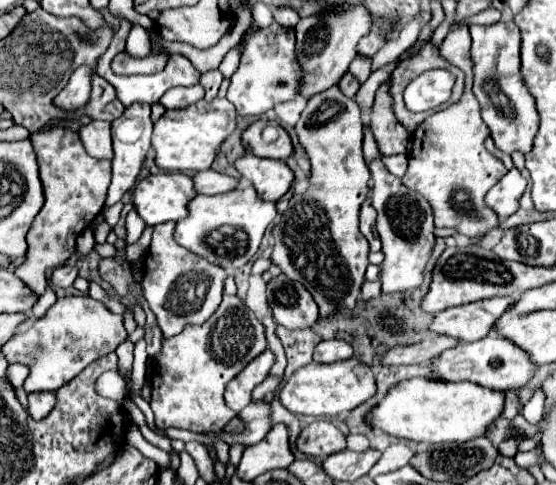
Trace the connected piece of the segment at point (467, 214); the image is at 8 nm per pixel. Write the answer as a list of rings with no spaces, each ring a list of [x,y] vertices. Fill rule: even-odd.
[[[451,29],[441,45],[441,55],[465,73],[465,93],[457,103],[427,117],[415,129],[413,151],[409,155],[409,167],[403,175],[403,183],[409,189],[421,193],[431,203],[435,213],[435,227],[451,227],[457,233],[475,239],[499,227],[499,215],[487,207],[485,195],[495,183],[499,183],[507,169],[483,145],[489,129],[481,119],[481,107],[471,91],[473,63],[469,29]]]

